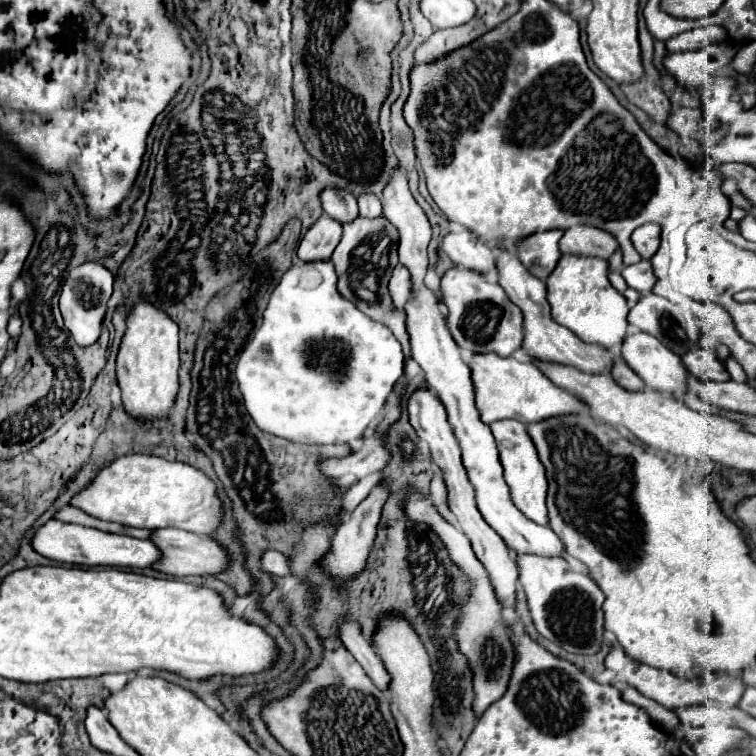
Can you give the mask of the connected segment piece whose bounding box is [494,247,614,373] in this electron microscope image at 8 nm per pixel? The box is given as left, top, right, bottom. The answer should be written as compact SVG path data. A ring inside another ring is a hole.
M494 247L494 251L500 251L496 255L498 257L498 283L506 291L508 299L514 305L518 305L524 315L524 343L522 343L524 353L530 359L564 363L564 365L578 367L586 373L610 373L614 355L608 349L586 345L574 333L570 333L570 329L558 325L550 315L550 305L546 301L546 285L538 277L530 275L530 271L518 261L516 253L510 251L508 247Z

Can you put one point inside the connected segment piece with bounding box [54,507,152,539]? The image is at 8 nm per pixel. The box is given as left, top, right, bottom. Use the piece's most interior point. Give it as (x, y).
(67, 514)

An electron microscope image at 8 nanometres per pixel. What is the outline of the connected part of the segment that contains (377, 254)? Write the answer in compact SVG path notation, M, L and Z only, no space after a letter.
M358 215L354 221L350 221L350 225L344 225L344 235L332 253L332 263L338 273L338 291L346 299L350 299L362 313L390 327L396 339L402 343L404 353L408 355L410 343L408 343L404 315L390 309L390 299L386 289L392 269L398 263L398 231L394 229L394 225L390 225L386 217L368 219Z

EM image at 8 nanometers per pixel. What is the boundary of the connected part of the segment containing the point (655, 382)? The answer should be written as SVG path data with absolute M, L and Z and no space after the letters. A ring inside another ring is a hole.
M642 331L628 333L626 341L622 341L622 359L640 375L640 379L648 387L672 397L678 397L682 391L686 391L686 371L680 357L670 353L670 349L666 349L664 345L660 345L656 337L650 337Z

